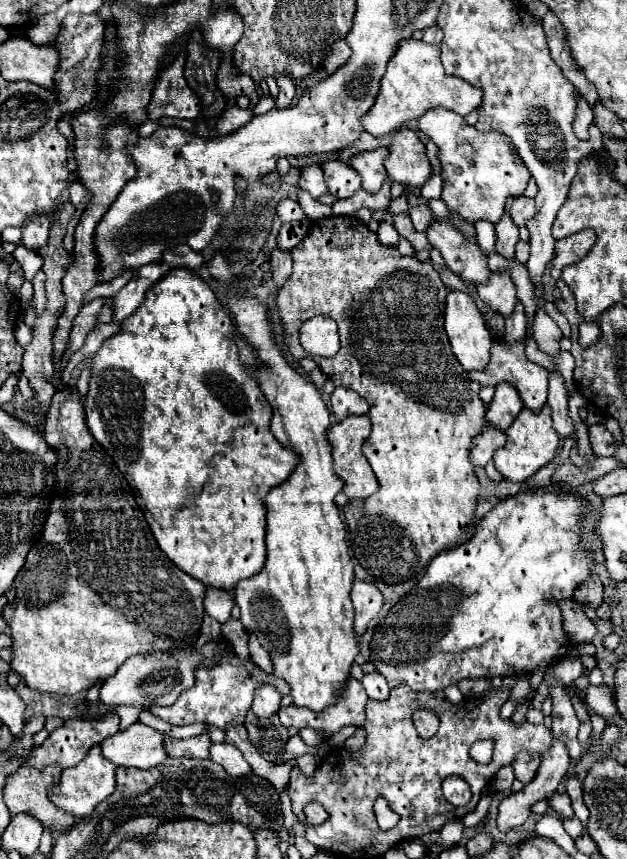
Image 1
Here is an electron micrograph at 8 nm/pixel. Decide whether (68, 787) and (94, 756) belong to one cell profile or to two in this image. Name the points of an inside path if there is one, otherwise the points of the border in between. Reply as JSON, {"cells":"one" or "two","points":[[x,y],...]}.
{"cells":"one","points":[[67,778]]}

